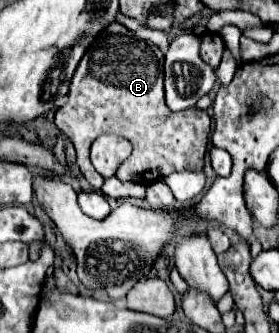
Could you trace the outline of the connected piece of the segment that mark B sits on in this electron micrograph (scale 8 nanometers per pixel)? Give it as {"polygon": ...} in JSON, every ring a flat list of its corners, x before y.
{"polygon":[[112,22,106,32,96,40,98,48,104,50,88,50,86,56,80,60,76,74,70,84,70,94,68,102,56,112,56,126,72,140,78,156,78,166,90,186,94,190,102,188,104,178,94,170,90,162,90,144,94,138,100,134,116,134,122,138,128,138,130,144,134,146,132,156,124,160,124,164,119,167,117,177,122,182,140,182,140,184,152,184,162,178,166,178,172,172,182,172,182,170,202,170,204,166,204,154,206,154,206,144,208,144,208,134,210,134,210,118,204,110,196,107,180,112,170,112,164,104,164,54,162,50,148,40,140,42,128,28,124,28,118,22]]}

